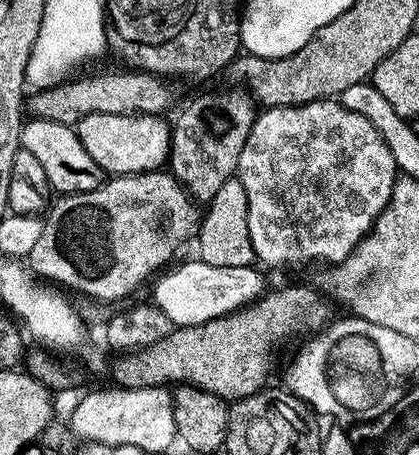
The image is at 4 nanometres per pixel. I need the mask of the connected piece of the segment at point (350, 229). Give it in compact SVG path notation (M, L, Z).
M338 100L313 102L307 106L278 108L259 113L258 121L252 128L252 136L248 136L248 144L244 144L244 156L240 156L237 177L241 179L244 190L248 194L248 227L251 232L252 247L259 263L271 266L274 270L282 270L285 266L302 266L305 262L330 262L341 264L354 254L354 250L362 243L378 223L378 217L388 208L394 195L394 185L398 183L400 171L392 152L380 136L378 129L364 116L349 110Z

